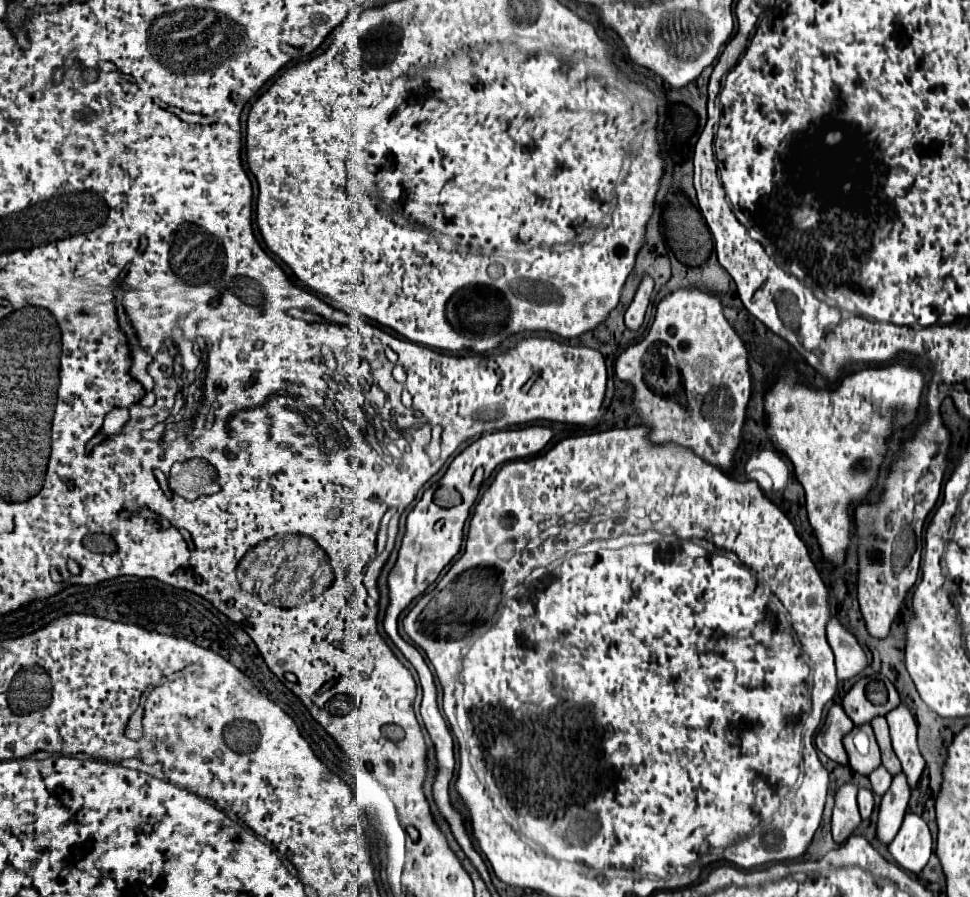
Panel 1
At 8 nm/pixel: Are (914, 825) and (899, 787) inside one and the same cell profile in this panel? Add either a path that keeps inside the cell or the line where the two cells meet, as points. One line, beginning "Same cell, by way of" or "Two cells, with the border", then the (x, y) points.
Two cells, with the border (889, 846), (890, 842), (893, 841), (895, 835), (897, 835), (897, 833), (899, 832), (899, 829), (901, 828), (906, 813)

